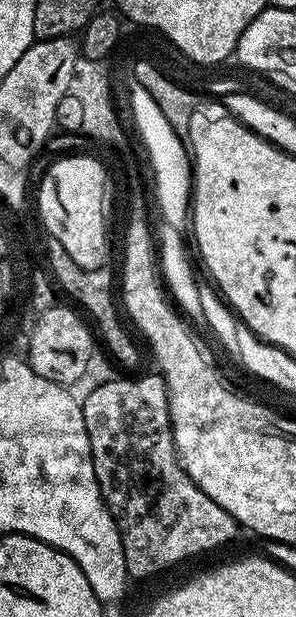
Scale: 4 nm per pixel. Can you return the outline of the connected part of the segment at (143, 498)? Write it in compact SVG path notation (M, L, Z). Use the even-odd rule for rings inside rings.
M159 375L144 376L141 380L121 380L121 378L110 380L105 384L98 385L93 393L84 399L82 407L86 422L86 434L90 438L90 454L92 455L94 474L98 478L98 486L104 499L104 505L114 518L117 530L120 531L120 541L124 547L124 560L128 564L129 577L152 576L155 572L160 572L163 568L168 568L171 564L186 559L187 556L196 556L199 552L208 552L211 548L226 543L235 532L238 532L238 525L233 520L232 515L226 510L222 510L222 506L213 502L190 477L184 475L180 460L176 456L176 447L172 445L172 425L168 423L168 391L164 389L164 381Z

